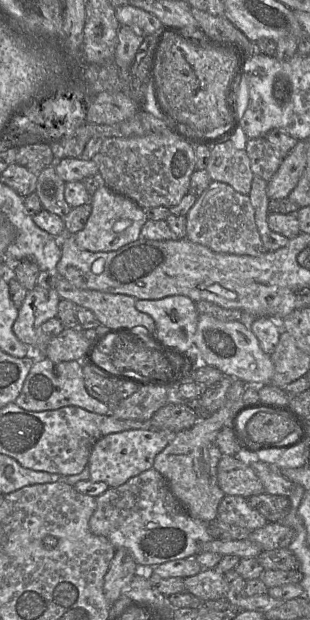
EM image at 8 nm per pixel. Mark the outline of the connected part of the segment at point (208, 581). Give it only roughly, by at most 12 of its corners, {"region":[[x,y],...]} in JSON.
{"region":[[214,569],[184,578],[185,591],[202,601],[226,599],[224,574]]}

